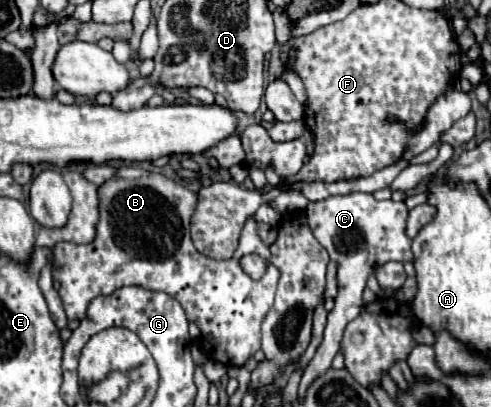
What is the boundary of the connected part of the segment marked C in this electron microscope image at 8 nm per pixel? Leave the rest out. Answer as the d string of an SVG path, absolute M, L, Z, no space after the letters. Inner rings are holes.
M351 193L343 197L327 197L317 203L309 203L305 209L307 223L315 235L315 239L327 249L329 257L339 263L337 271L337 281L339 281L339 295L335 297L335 309L327 317L323 341L307 365L299 391L307 389L319 373L325 373L331 367L331 361L335 353L341 347L341 339L345 333L347 323L359 317L363 309L363 299L361 293L365 289L367 277L383 263L387 261L413 261L411 255L411 239L405 235L405 219L407 219L407 207L403 201L377 201L369 193Z

